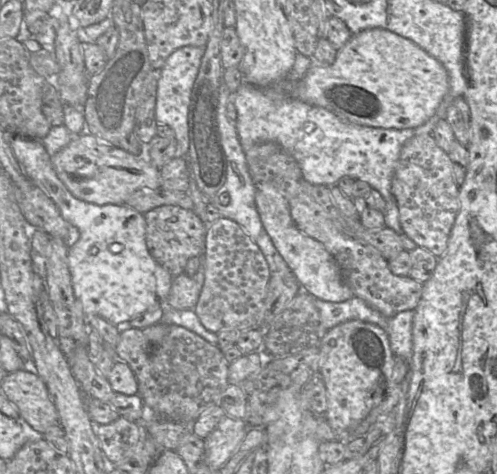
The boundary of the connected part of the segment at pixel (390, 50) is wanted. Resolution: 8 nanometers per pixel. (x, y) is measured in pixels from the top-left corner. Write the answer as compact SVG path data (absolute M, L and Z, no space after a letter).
M382 28L365 29L352 35L349 41L339 50L336 55L336 60L331 65L320 65L313 61L312 67L307 71L296 87L296 96L303 102L323 107L352 124L383 129L414 129L423 125L436 113L448 92L448 74L444 66L436 58L428 54L411 40Z

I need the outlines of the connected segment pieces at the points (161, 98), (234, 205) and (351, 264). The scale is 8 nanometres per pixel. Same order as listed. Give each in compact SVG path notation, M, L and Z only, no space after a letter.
M183 46L176 49L158 71L155 100L155 119L158 124L168 125L173 131L178 155L187 158L188 153L188 109L191 91L197 77L201 59L205 52L204 46Z
M222 111L221 114L217 114L217 123L221 146L224 150L227 162L225 183L219 191L222 193L228 193L230 200L225 206L217 203L217 199L215 197L207 199L207 202L213 204L222 217L233 220L241 227L243 232L259 247L263 253L271 273L293 273L285 260L279 254L261 222L255 204L256 186L248 172L245 154L240 145L236 130L236 122L228 118L227 112L223 113Z
M298 194L288 200L288 205L290 215L298 229L322 243L334 257L354 296L363 299L389 319L402 311L415 311L422 298L424 284L410 276L393 274L389 268L388 260L375 247L343 233L329 213L311 196Z

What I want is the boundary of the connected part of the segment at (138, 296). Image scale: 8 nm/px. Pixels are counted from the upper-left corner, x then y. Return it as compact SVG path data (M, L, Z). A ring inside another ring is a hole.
M9 136L9 144L24 175L45 192L57 206L62 218L79 231L79 239L68 248L67 257L74 295L81 303L84 315L98 315L118 325L128 323L153 306L165 305L173 277L147 249L146 221L143 214L125 204L96 205L75 198L57 177L51 158L40 140Z

